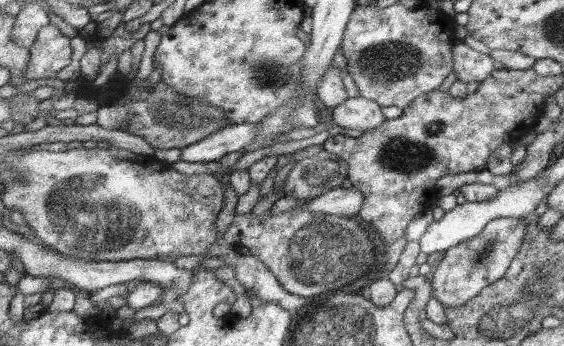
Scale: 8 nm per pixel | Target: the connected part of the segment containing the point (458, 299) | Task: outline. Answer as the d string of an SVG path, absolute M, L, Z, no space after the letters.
M500 218L492 220L474 239L448 248L448 251L444 251L442 262L435 267L436 272L431 280L433 297L446 309L460 307L479 296L485 287L503 279L519 255L526 236L527 228L523 220Z

